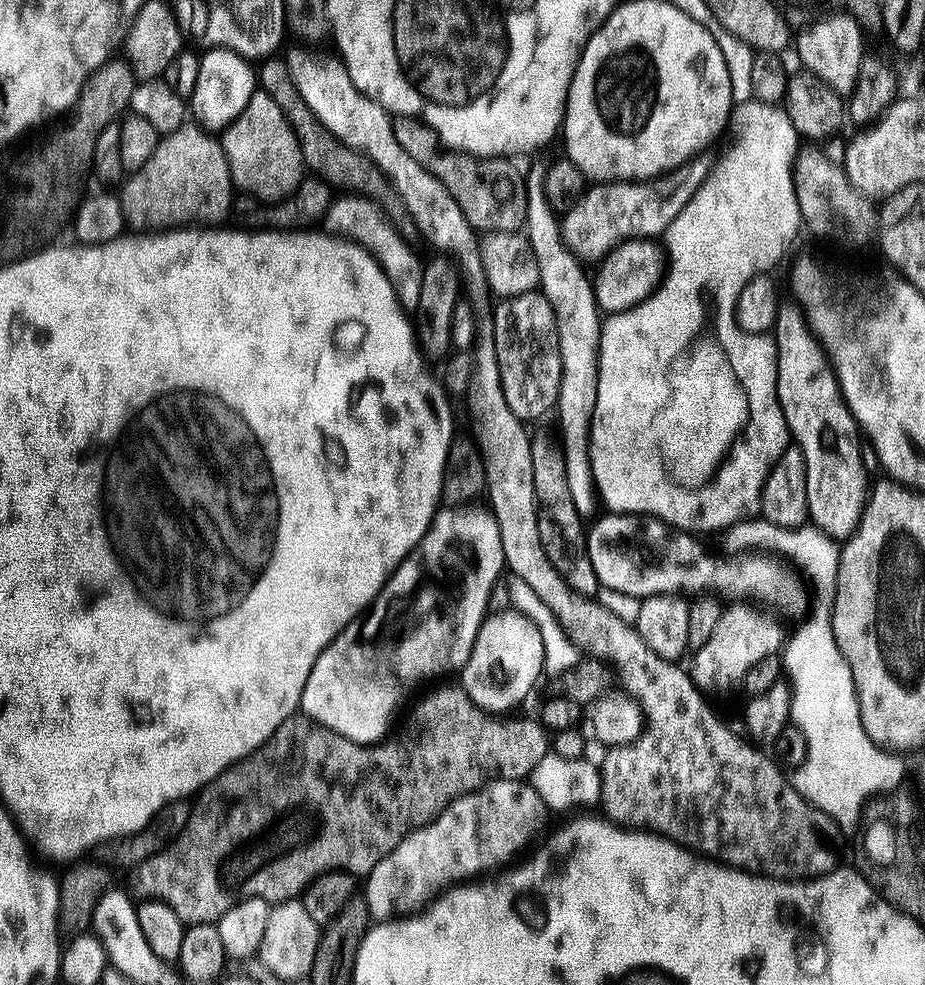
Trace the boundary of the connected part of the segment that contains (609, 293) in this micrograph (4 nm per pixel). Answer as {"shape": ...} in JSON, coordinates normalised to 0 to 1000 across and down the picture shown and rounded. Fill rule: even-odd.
{"shape":[[[705,242],[676,244],[653,261],[649,277],[642,280],[644,308],[650,318],[681,315],[688,309],[695,309],[714,291],[720,279],[720,256],[709,247]]]}

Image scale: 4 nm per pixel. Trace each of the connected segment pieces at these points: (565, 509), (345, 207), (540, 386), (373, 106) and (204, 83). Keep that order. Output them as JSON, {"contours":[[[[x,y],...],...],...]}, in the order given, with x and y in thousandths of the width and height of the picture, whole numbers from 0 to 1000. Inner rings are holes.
{"contours":[[[[600,442],[574,444],[575,456],[573,457],[573,473],[577,473],[577,502],[579,503],[579,514],[584,521],[582,538],[586,546],[586,555],[590,558],[590,566],[610,585],[610,590],[623,601],[640,603],[645,600],[646,590],[640,572],[636,565],[636,549],[634,547],[634,532],[630,532],[629,522],[625,514],[621,514],[621,506],[616,503],[616,489],[612,489],[612,469],[610,468],[610,457],[606,448]]],[[[364,198],[350,218],[348,231],[354,239],[369,241],[394,252],[417,278],[434,313],[438,318],[449,318],[452,302],[456,299],[458,268],[450,261],[446,249],[432,241],[428,230],[415,220],[415,214],[408,207],[394,199]]],[[[583,294],[562,297],[559,301],[548,302],[549,312],[541,325],[537,326],[536,332],[536,354],[538,355],[538,372],[541,373],[541,387],[543,388],[543,400],[547,400],[547,412],[551,412],[551,416],[556,416],[559,426],[574,428],[583,422],[588,421],[591,417],[595,418],[601,413],[601,406],[605,403],[605,381],[608,380],[608,359],[605,358],[605,340],[601,334],[601,320],[595,311],[595,307],[588,297]]],[[[333,53],[310,54],[311,70],[318,79],[322,93],[335,112],[347,122],[350,127],[372,146],[379,150],[386,150],[395,158],[400,157],[396,152],[398,144],[402,144],[404,160],[413,160],[417,166],[430,166],[432,164],[434,152],[430,152],[430,140],[426,140],[424,131],[425,119],[413,109],[413,107],[401,102],[396,95],[383,87],[383,83],[376,78],[376,72],[366,60],[337,61]],[[402,138],[402,142],[398,142]]],[[[227,49],[216,57],[214,83],[205,99],[205,114],[211,125],[229,136],[241,135],[242,131],[254,124],[257,116],[266,112],[274,93],[279,89],[279,77],[274,66],[246,49]]]]}

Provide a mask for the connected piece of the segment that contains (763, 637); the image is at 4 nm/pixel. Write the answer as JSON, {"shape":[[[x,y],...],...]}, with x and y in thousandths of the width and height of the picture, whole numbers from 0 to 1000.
{"shape":[[[796,613],[784,616],[776,627],[776,637],[772,645],[763,652],[763,656],[751,659],[746,677],[749,694],[762,705],[769,703],[787,703],[791,697],[799,695],[804,689],[806,680],[834,662],[842,663],[845,658],[845,646],[832,630],[815,621],[814,616]]]}

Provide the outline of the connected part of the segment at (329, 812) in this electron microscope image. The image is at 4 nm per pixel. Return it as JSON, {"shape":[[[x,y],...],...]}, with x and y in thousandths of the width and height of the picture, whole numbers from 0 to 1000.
{"shape":[[[490,694],[461,704],[442,721],[441,732],[429,741],[428,751],[416,749],[406,754],[388,755],[387,752],[371,747],[360,739],[354,739],[351,735],[346,735],[345,732],[337,731],[330,725],[310,727],[305,733],[305,737],[301,737],[301,741],[296,741],[296,745],[292,745],[292,749],[282,759],[277,759],[269,768],[264,768],[261,772],[255,773],[243,784],[232,788],[226,796],[222,796],[215,804],[211,805],[201,835],[195,840],[195,844],[187,853],[176,861],[172,861],[162,871],[155,873],[142,886],[142,909],[151,914],[170,914],[184,920],[184,924],[188,924],[188,928],[192,928],[192,932],[201,940],[234,938],[244,928],[244,924],[249,924],[263,914],[283,912],[289,914],[291,919],[297,920],[307,917],[308,914],[321,913],[332,902],[333,896],[349,885],[371,883],[381,886],[386,891],[397,890],[410,873],[417,871],[417,867],[422,867],[428,862],[430,855],[438,853],[449,841],[458,841],[467,836],[481,820],[485,820],[498,808],[504,808],[507,804],[517,804],[524,796],[535,791],[566,792],[574,789],[577,778],[595,763],[595,747],[583,730],[549,731],[554,729],[542,729],[539,726],[528,723],[524,719],[519,719],[506,707],[501,696]]]}

